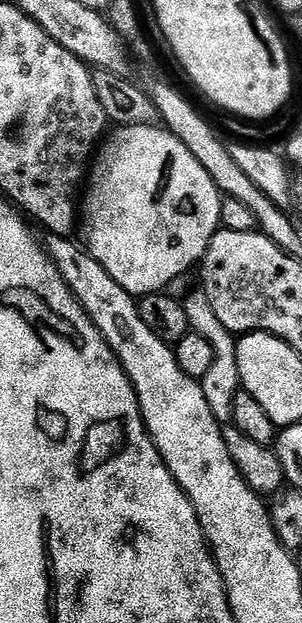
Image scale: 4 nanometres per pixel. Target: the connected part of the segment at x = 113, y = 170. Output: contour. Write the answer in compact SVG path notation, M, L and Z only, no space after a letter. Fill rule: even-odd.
M143 124L142 126L126 126L125 128L117 127L115 131L116 133L112 137L109 135L99 145L98 151L91 161L90 171L86 176L86 187L83 189L82 199L78 204L78 236L83 247L94 258L94 262L98 262L98 266L102 266L102 270L106 270L106 274L110 274L110 278L114 278L114 282L118 282L118 286L122 286L122 290L139 298L165 291L169 287L167 284L174 283L179 276L186 275L191 268L193 271L204 259L206 250L210 246L210 238L214 238L214 234L219 232L222 227L220 222L222 193L215 182L211 180L210 174L203 169L202 164L194 158L194 154L167 128L155 124Z

